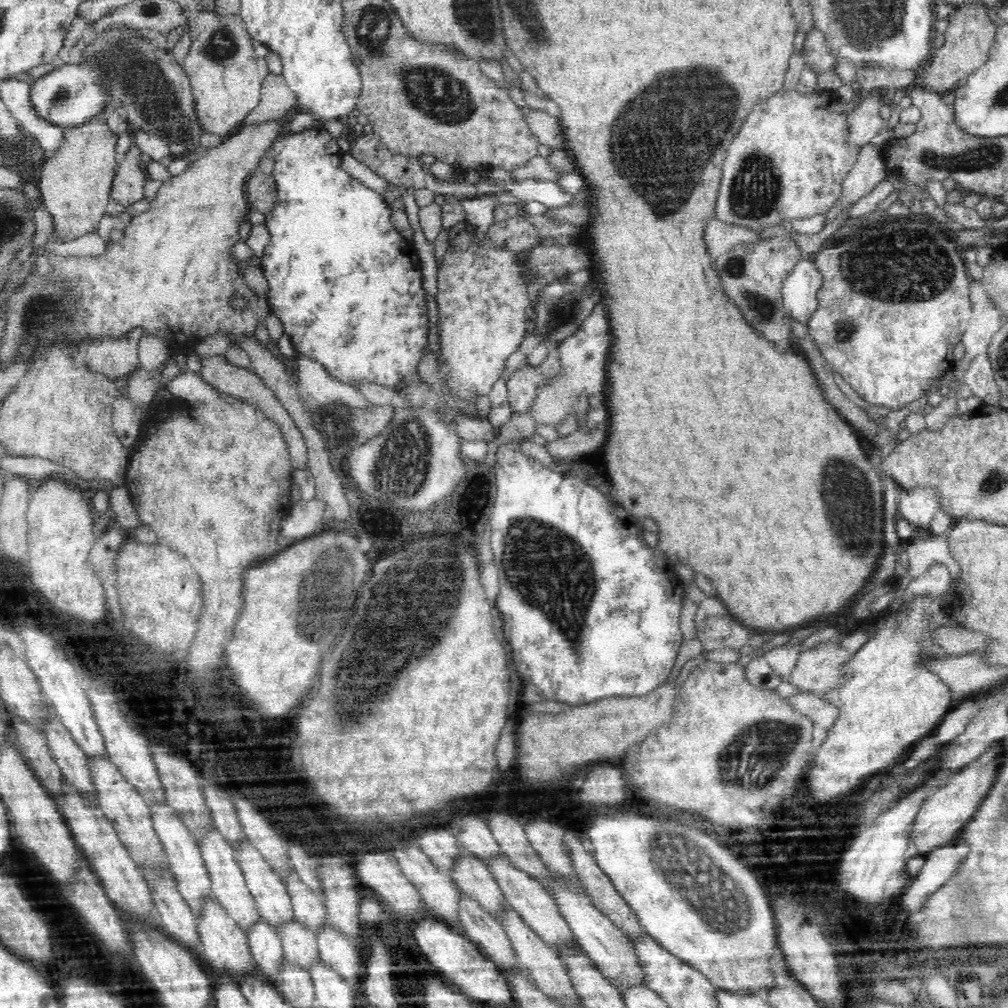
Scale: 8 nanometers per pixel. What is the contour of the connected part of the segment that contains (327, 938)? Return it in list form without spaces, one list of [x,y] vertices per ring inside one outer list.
[[[330,925],[326,926],[326,932],[317,936],[317,942],[321,962],[330,968],[330,971],[338,974],[343,983],[356,993],[358,984],[366,980],[365,966],[362,964],[362,958],[356,946]]]

